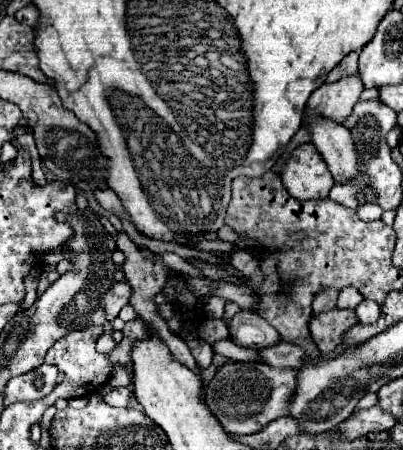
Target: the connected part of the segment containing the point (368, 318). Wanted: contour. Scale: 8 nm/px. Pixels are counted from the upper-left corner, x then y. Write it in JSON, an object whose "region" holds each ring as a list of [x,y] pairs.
{"region":[[[362,301],[356,309],[356,317],[360,323],[376,323],[380,317],[380,305],[376,301]]]}

